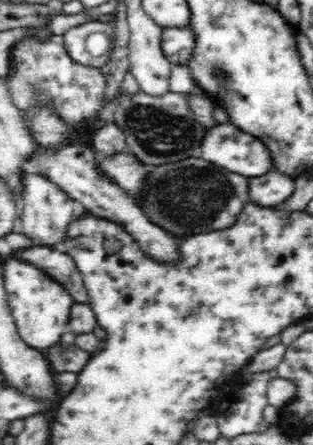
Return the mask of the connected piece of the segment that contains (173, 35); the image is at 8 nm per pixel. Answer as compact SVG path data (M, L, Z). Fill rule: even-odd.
M189 26L163 28L161 48L171 65L188 65L195 46L195 37Z

